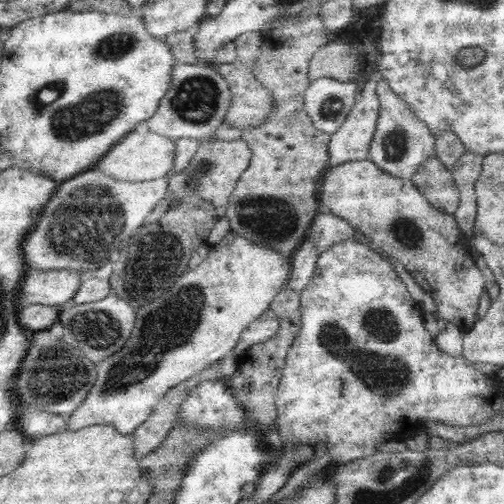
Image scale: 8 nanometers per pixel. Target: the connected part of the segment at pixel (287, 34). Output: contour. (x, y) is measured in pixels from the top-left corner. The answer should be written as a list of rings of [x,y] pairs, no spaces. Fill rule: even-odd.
[[[316,14],[296,24],[288,24],[280,30],[262,36],[260,56],[251,65],[254,76],[264,88],[270,91],[274,104],[266,120],[257,127],[244,127],[241,139],[248,143],[251,150],[251,161],[248,168],[241,174],[236,188],[230,195],[226,217],[231,225],[231,231],[240,234],[244,240],[253,244],[270,246],[284,255],[292,258],[303,240],[308,235],[313,219],[318,214],[317,184],[321,172],[328,168],[328,143],[331,135],[318,130],[308,116],[304,106],[304,92],[308,90],[309,64],[311,58],[327,42],[330,31],[324,28],[321,17]]]

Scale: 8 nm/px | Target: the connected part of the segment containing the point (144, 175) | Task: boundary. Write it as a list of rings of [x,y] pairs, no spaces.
[[[144,120],[122,140],[114,144],[106,154],[103,154],[92,168],[101,170],[114,180],[127,180],[128,182],[156,180],[169,176],[173,172],[174,158],[176,158],[174,150],[176,150],[176,145],[173,139],[152,132]]]

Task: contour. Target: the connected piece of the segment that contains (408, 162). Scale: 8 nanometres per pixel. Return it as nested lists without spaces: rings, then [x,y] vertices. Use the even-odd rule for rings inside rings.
[[[380,79],[376,88],[380,99],[380,116],[376,124],[376,132],[370,142],[368,159],[376,163],[378,168],[396,178],[411,178],[416,174],[420,164],[435,154],[436,137],[433,132],[420,122],[408,105],[389,87],[385,79]]]

